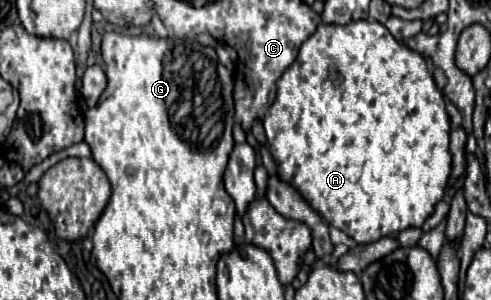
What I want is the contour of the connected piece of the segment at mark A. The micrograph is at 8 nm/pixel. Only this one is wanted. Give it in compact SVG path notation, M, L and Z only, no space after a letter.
M357 20L357 22L349 22L345 26L319 24L315 34L311 34L311 38L307 38L301 46L303 48L299 48L297 60L279 78L275 102L271 104L269 112L265 114L265 120L263 120L267 138L269 138L271 156L275 152L279 178L289 182L313 206L315 212L319 212L331 226L335 226L341 232L345 232L347 236L351 236L357 244L371 244L379 238L395 236L407 228L421 228L423 222L435 212L437 202L443 200L447 184L449 184L449 176L451 176L451 152L449 152L451 120L449 120L449 114L445 108L443 92L437 88L433 74L429 72L425 60L417 52L409 50L407 46L401 46L391 36L391 32L375 20L373 22Z

